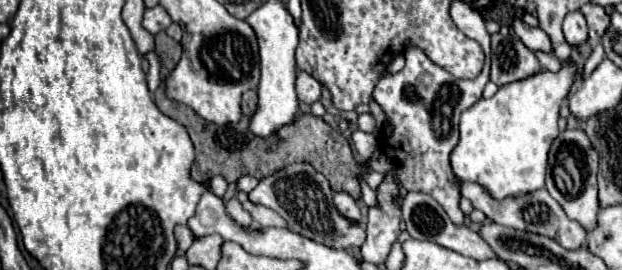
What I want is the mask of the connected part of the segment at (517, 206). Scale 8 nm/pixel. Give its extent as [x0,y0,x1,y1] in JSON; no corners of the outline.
[462,182,586,250]

